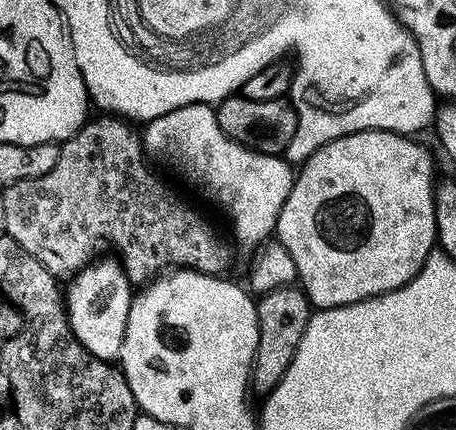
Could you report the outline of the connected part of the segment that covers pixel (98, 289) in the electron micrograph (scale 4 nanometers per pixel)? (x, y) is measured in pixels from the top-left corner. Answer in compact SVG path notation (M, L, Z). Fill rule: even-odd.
M118 258L113 259L99 259L87 264L82 271L74 273L67 283L71 284L65 285L64 288L66 317L74 337L90 351L91 356L107 362L117 361L122 355L132 299L132 285L126 277L126 271L122 269L122 261Z

